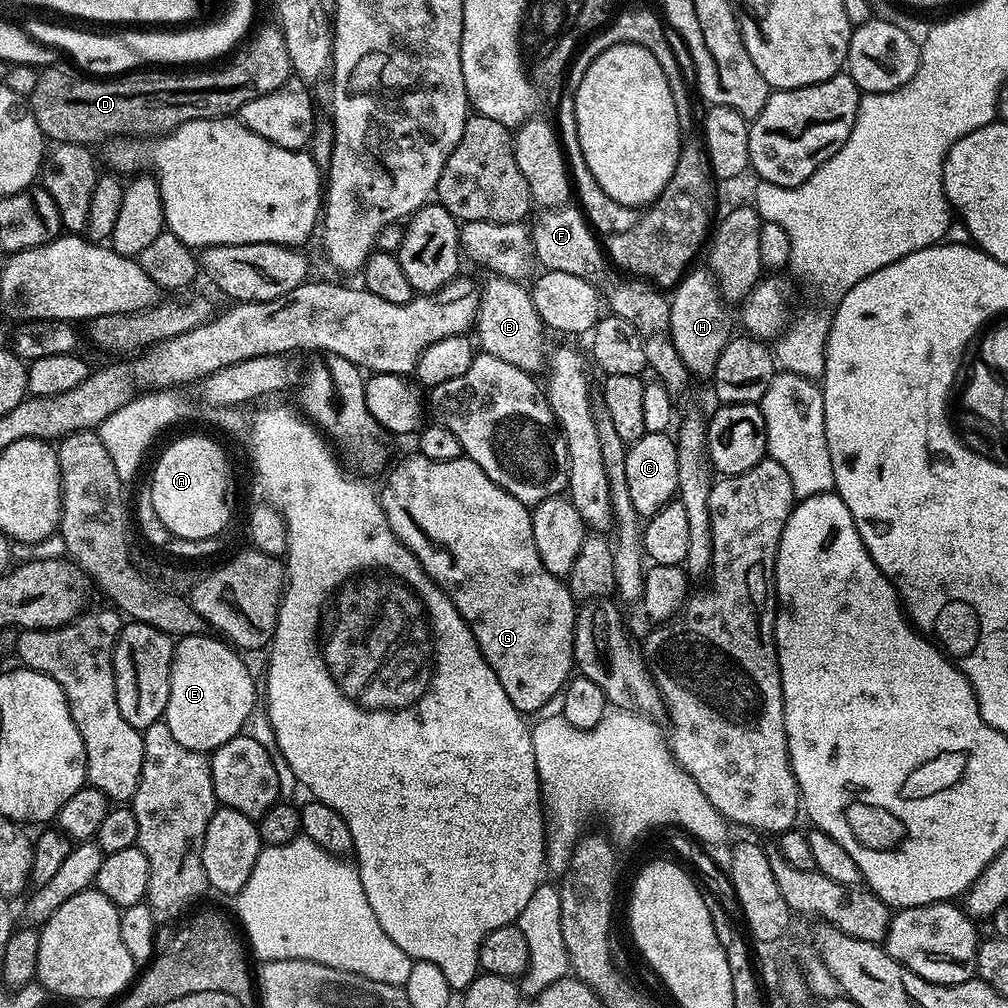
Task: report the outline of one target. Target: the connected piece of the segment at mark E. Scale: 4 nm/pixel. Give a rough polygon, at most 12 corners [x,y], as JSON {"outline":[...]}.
{"outline":[[215,635],[172,649],[170,734],[211,754],[245,731],[252,672]]}

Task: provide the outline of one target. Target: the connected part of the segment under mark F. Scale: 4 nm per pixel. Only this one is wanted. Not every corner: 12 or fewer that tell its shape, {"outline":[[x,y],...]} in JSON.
{"outline":[[545,209],[530,235],[545,271],[587,280],[604,250],[580,209]]}

